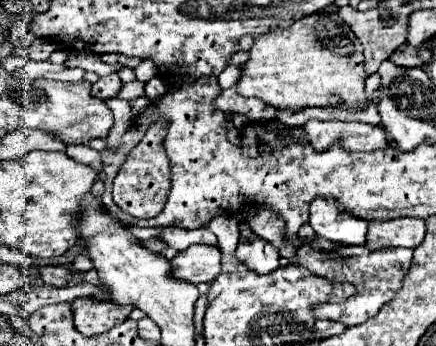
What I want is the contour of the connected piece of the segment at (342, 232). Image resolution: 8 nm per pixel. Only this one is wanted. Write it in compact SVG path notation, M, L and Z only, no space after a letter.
M316 197L310 203L310 225L318 237L332 243L364 245L366 241L366 221L340 209L334 197Z

